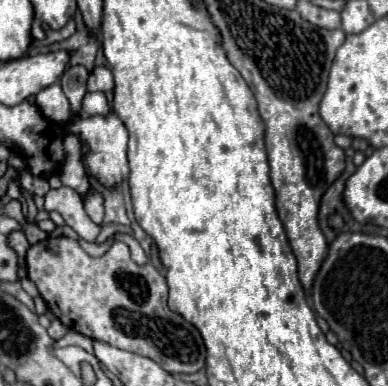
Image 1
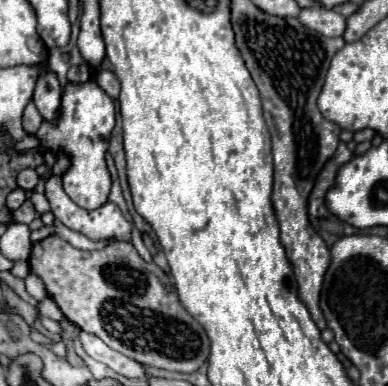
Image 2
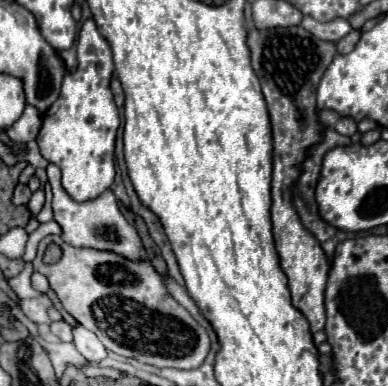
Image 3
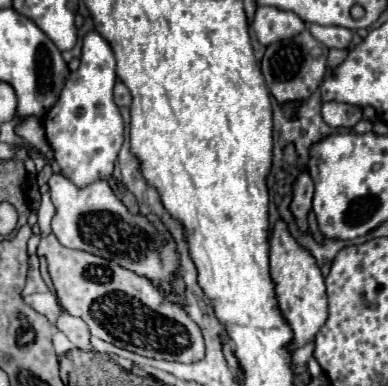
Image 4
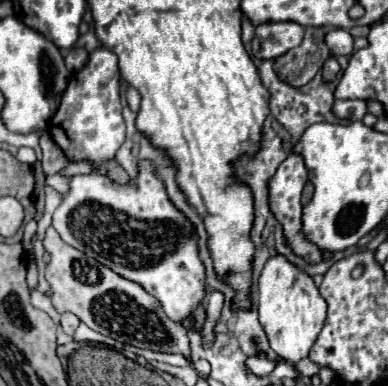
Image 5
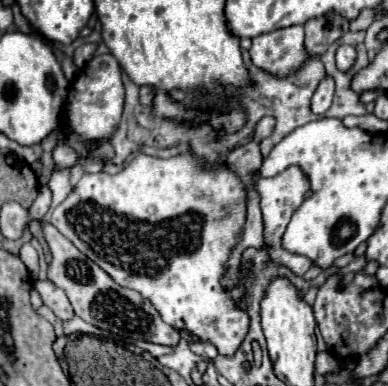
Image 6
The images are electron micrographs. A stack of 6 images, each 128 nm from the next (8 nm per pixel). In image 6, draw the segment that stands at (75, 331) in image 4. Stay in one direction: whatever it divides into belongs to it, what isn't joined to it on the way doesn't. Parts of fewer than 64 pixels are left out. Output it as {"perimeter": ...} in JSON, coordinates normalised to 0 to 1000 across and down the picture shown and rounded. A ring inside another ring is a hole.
{"perimeter":[[[98,725],[88,741],[93,741],[98,762],[108,767],[108,782],[144,813],[144,824],[180,829],[191,819],[186,793],[180,793],[180,782],[175,782],[175,772],[170,772],[170,762],[165,762],[160,746],[149,746],[144,736],[134,736],[129,725],[113,725],[113,731]]]}

